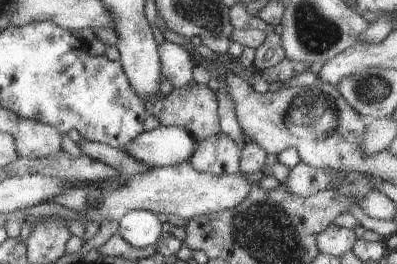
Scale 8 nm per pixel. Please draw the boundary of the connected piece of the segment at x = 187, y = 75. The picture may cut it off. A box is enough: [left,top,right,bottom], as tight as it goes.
[161,41,193,88]

